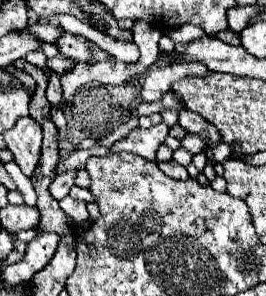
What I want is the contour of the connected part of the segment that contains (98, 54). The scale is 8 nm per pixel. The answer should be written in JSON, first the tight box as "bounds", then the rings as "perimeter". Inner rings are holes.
{"bounds":[55,33,109,61],"perimeter":[[[63,33],[57,41],[55,41],[55,47],[59,49],[61,55],[65,57],[73,57],[73,59],[89,59],[93,57],[95,61],[103,61],[103,59],[109,59],[109,53],[105,53],[103,49],[95,47],[95,43],[91,43],[89,39],[85,37],[79,37],[79,35],[71,35],[71,33]]]}

